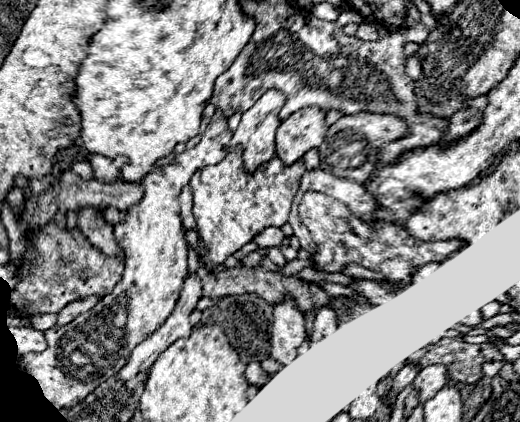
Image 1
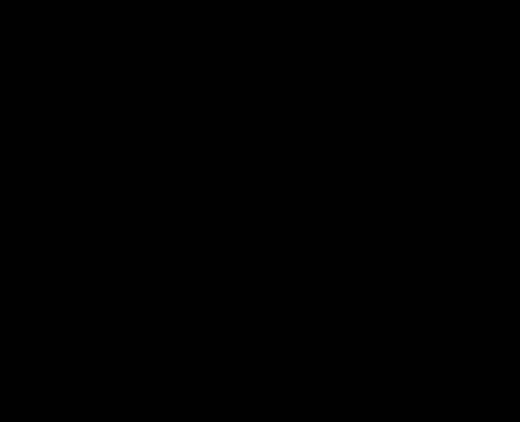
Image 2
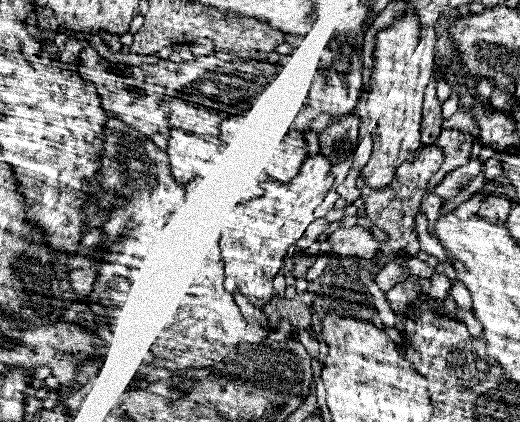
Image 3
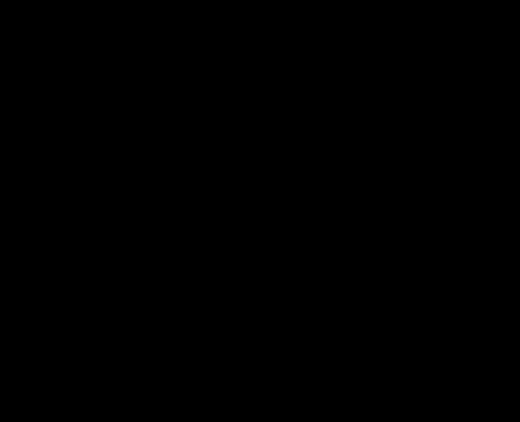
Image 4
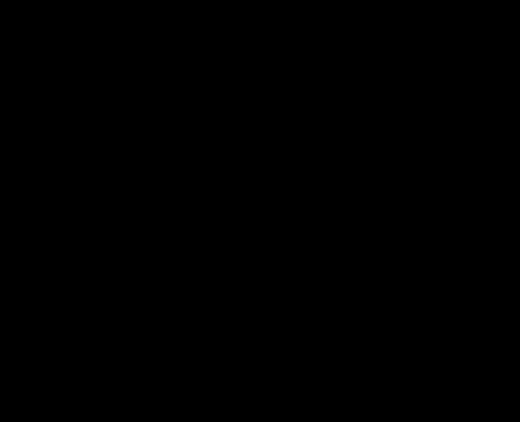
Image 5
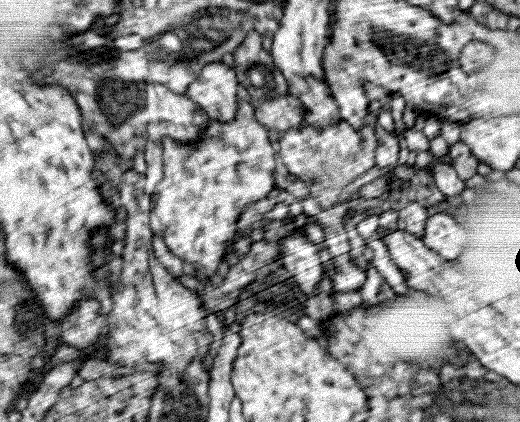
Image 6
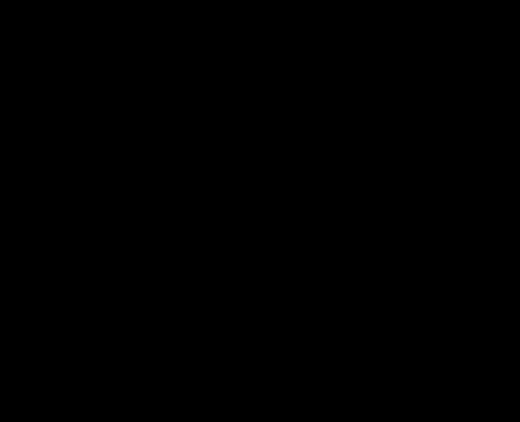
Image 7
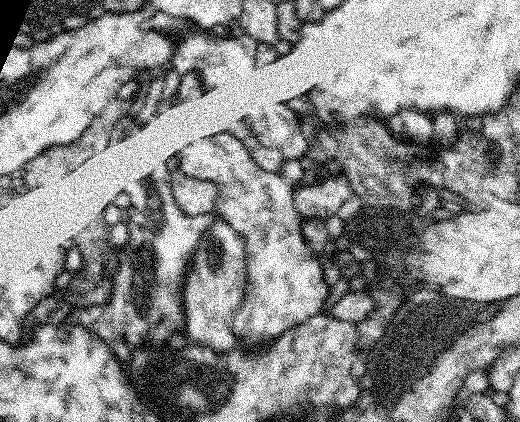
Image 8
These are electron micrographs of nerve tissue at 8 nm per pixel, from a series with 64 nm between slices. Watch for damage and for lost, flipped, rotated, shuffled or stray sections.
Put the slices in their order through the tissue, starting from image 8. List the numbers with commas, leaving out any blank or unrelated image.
8, 3, 6, 1

